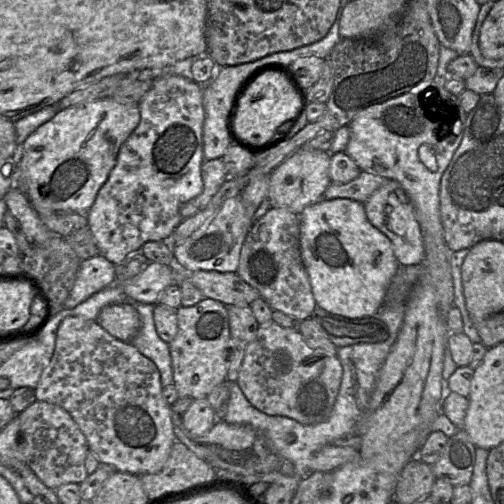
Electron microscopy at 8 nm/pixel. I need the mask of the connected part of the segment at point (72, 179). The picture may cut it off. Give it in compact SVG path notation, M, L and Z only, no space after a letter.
M111 98L59 110L22 144L23 154L17 169L17 180L21 180L21 191L33 207L86 214L116 165L120 147L139 125L140 118L138 103L121 104Z

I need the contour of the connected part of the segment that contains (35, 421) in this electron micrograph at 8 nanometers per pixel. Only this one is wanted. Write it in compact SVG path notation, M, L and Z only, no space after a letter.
M36 400L16 414L20 420L20 437L25 463L49 488L55 490L67 483L80 484L88 476L85 459L88 442L72 416L62 407Z

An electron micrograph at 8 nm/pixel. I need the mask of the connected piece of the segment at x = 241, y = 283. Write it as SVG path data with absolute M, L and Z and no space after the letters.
M176 259L169 266L174 272L176 284L189 280L206 298L226 306L247 306L260 298L259 292L246 283L236 272L191 271L185 269Z

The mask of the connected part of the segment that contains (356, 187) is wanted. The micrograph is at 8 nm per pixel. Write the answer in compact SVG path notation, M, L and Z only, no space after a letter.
M361 171L359 176L348 183L332 183L326 189L323 199L348 198L365 203L381 186L392 179L369 171Z

